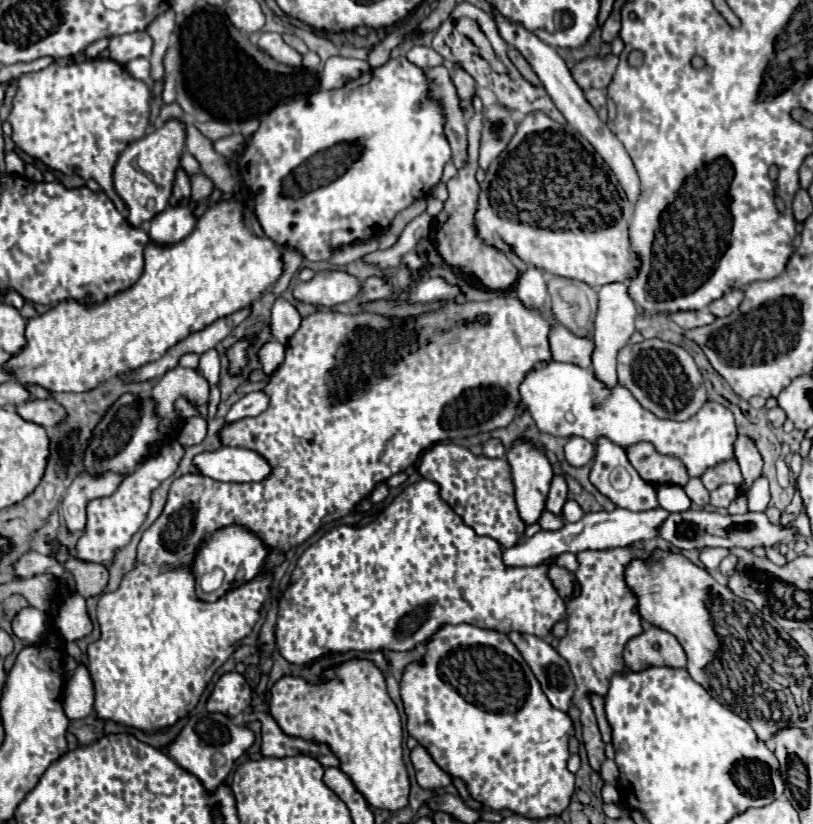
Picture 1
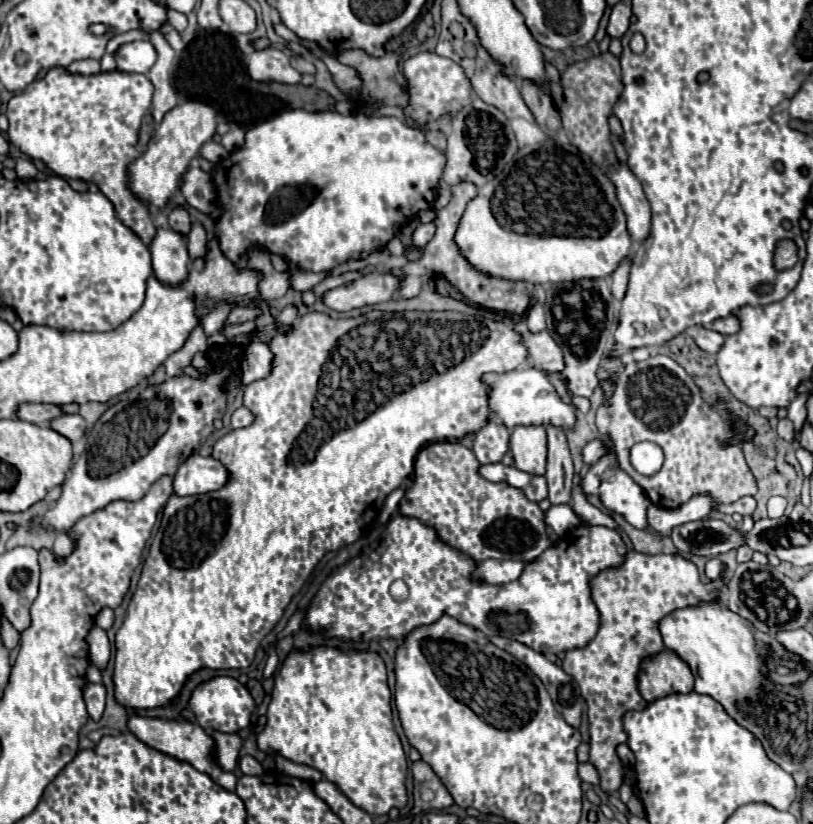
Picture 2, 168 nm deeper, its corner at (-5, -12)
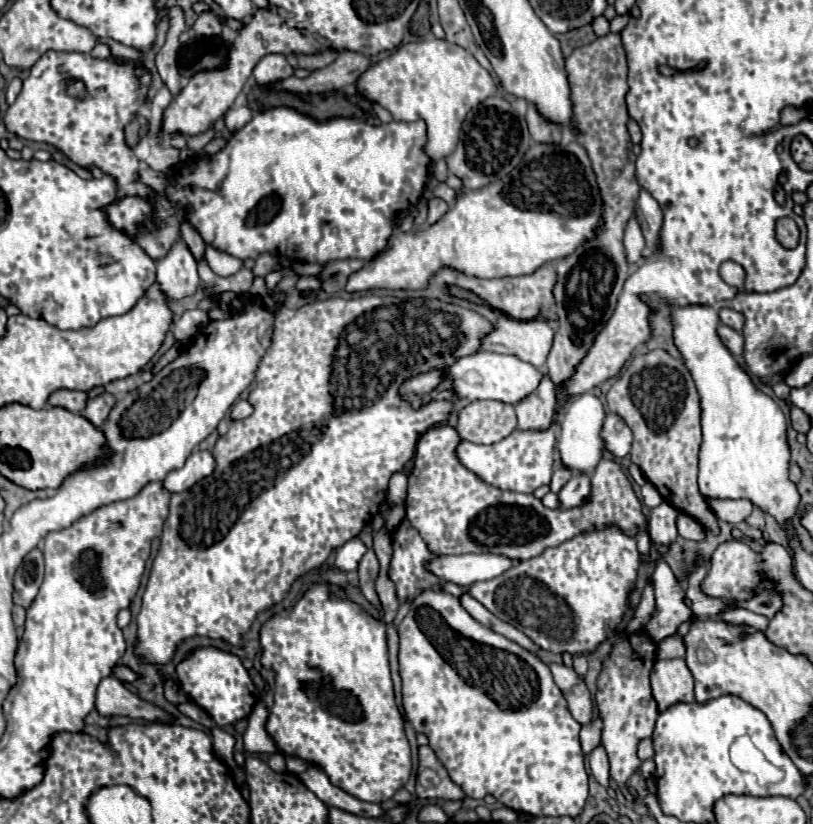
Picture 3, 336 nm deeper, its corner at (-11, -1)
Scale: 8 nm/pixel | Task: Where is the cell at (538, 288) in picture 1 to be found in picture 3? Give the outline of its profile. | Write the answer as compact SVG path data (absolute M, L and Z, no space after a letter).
M583 393L567 405L565 417L561 421L559 443L557 443L561 465L565 465L569 469L575 469L575 471L581 471L581 473L593 473L595 471L595 467L597 467L597 463L601 461L601 455L603 455L603 441L599 437L603 419L605 419L603 405L591 393Z

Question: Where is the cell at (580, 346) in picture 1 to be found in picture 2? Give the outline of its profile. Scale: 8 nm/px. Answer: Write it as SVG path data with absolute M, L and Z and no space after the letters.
M523 328L519 332L523 336L523 344L527 344L527 362L539 370L549 372L561 372L563 370L563 358L561 348L555 344L555 340L547 332L529 332Z

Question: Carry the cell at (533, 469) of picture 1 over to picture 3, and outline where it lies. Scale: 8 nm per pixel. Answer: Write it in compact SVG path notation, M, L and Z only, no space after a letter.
M547 375L537 387L537 393L533 393L533 397L525 397L521 405L515 405L515 411L519 419L517 429L521 431L547 431L551 427L555 415L555 389Z

